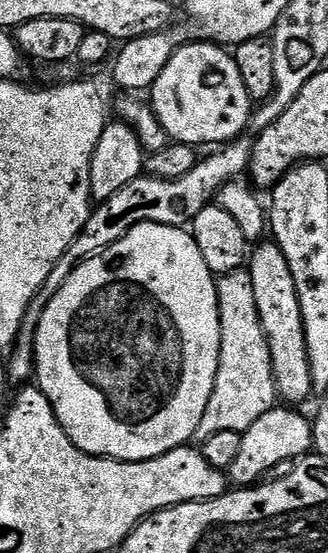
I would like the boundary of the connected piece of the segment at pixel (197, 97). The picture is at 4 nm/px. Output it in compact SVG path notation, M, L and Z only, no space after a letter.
M192 41L181 45L170 57L166 69L162 69L158 81L150 88L150 106L166 129L169 140L193 145L227 145L249 130L254 100L246 93L246 85L242 83L242 73L238 73L235 58L224 51L227 50L223 46L207 41Z

